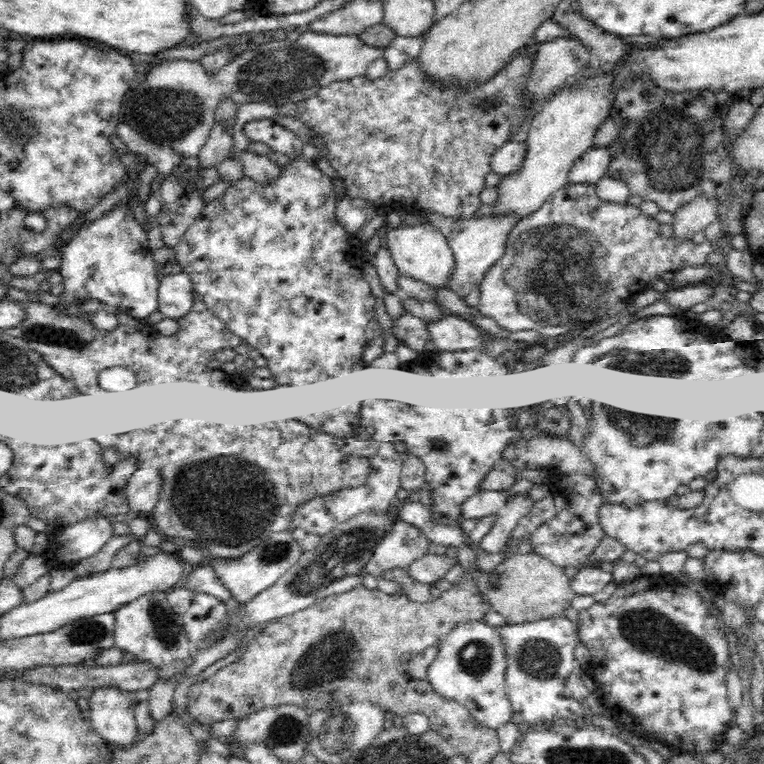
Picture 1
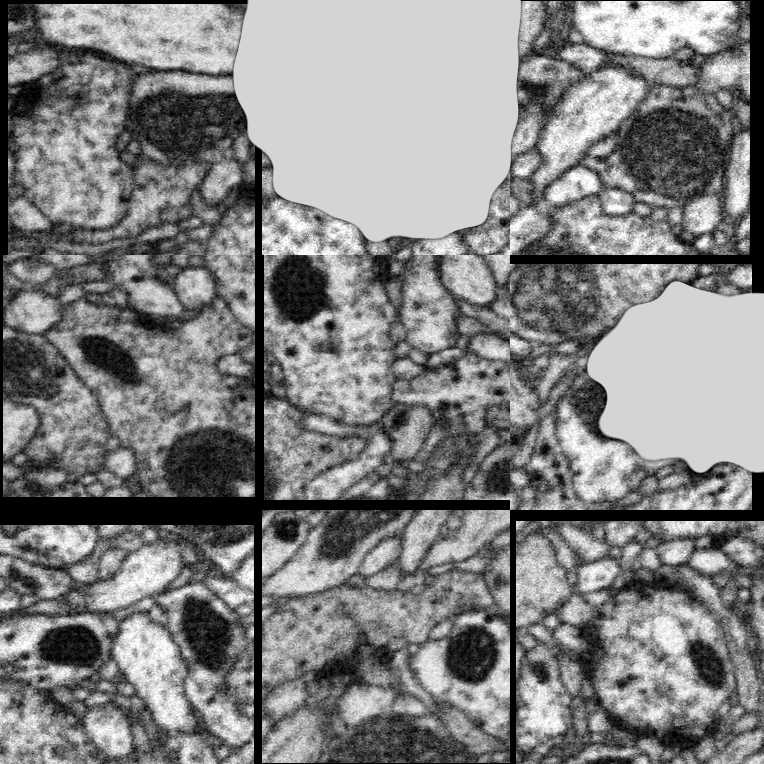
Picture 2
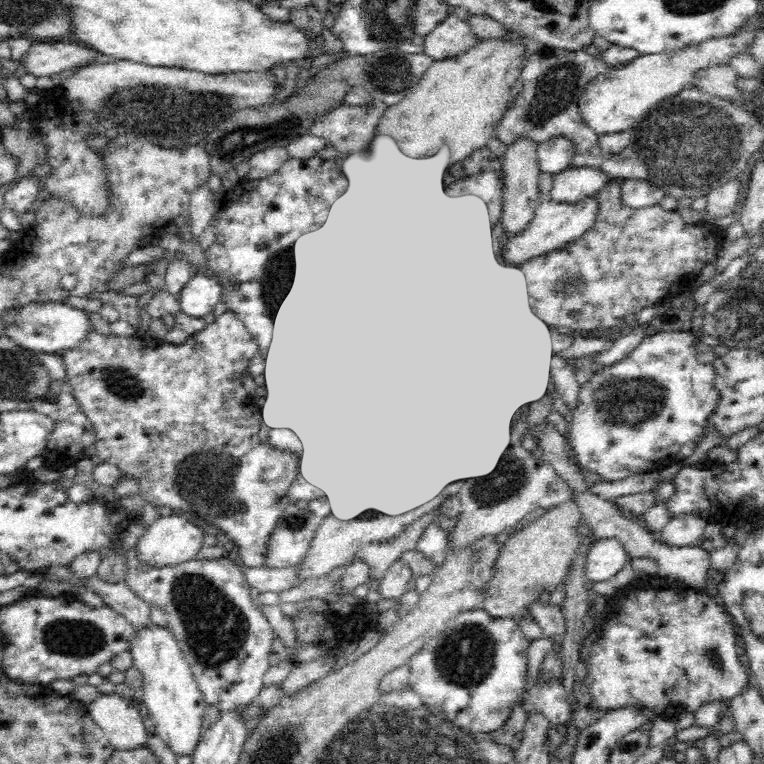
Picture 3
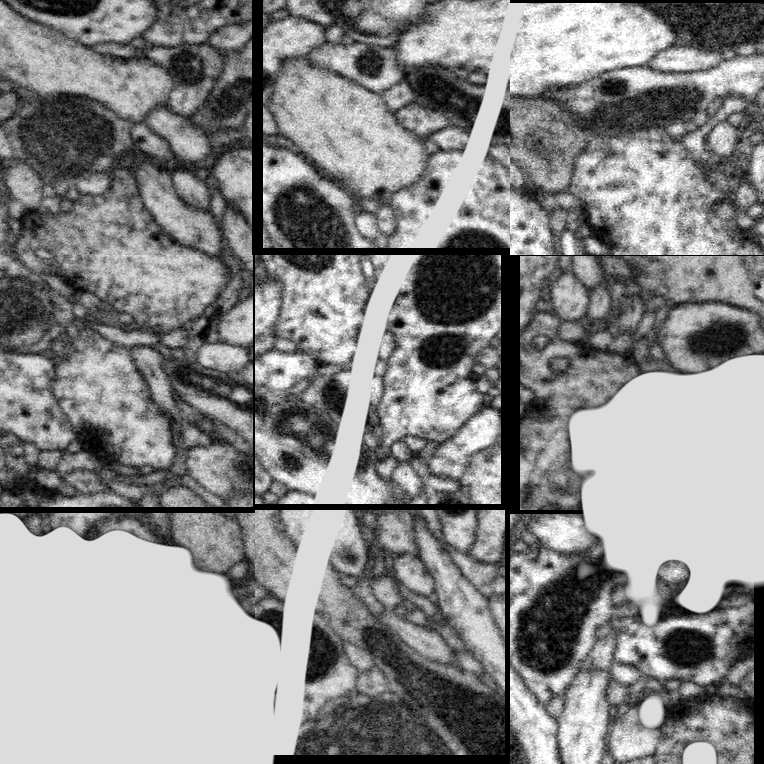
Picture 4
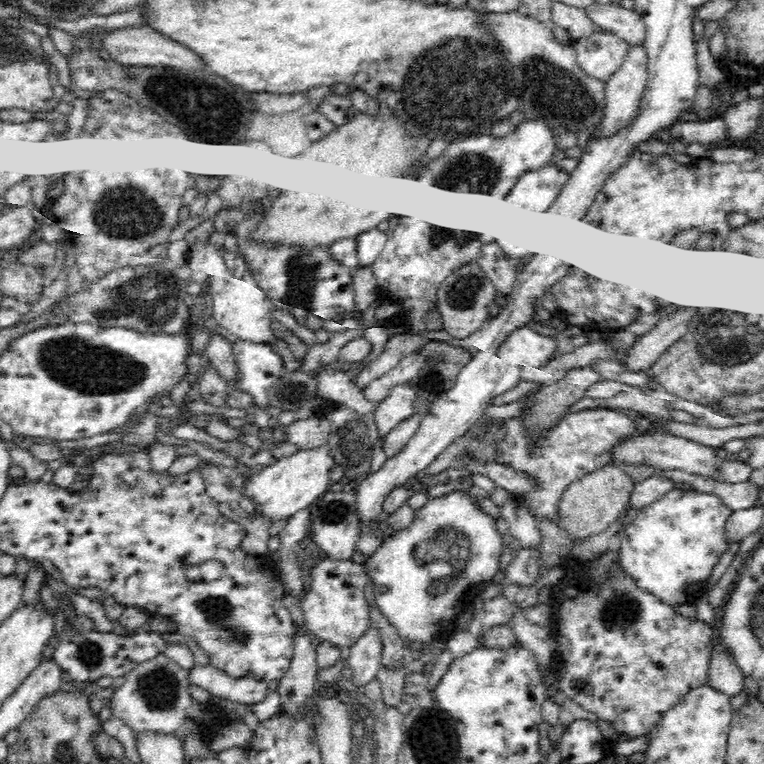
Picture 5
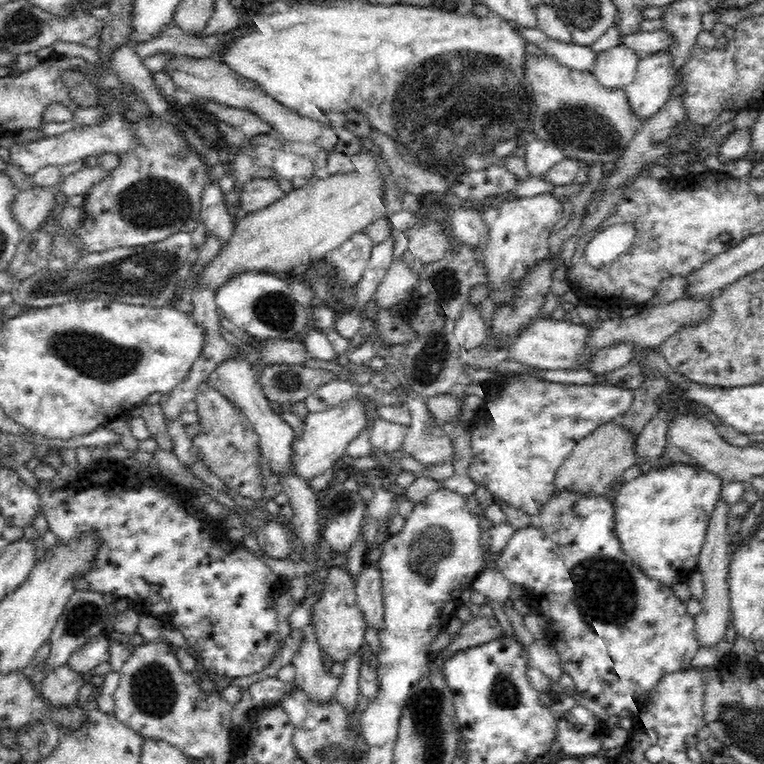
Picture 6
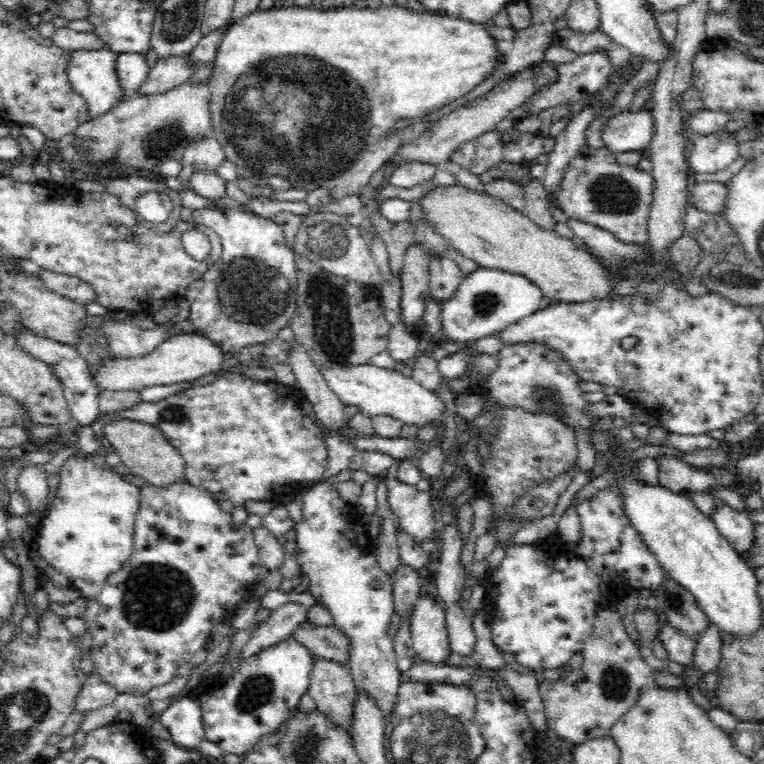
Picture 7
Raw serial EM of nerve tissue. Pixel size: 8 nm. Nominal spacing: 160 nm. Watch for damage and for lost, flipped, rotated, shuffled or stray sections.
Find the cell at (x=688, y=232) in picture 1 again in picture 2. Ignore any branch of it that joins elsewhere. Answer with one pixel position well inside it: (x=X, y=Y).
(x=705, y=214)

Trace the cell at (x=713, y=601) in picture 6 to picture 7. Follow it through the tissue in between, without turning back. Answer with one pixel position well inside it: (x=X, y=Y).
(x=31, y=483)

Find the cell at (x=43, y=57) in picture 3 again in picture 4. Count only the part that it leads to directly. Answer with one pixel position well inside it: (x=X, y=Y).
(x=685, y=59)

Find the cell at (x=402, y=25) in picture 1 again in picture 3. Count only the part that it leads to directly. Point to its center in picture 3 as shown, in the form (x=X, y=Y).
(x=450, y=39)

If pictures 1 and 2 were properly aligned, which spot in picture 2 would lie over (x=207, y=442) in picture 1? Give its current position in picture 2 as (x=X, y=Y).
(x=221, y=411)

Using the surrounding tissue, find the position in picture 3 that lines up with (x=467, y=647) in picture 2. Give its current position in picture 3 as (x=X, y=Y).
(x=460, y=649)

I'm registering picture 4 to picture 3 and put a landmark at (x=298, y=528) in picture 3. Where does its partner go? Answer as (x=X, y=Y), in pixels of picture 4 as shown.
(x=462, y=519)

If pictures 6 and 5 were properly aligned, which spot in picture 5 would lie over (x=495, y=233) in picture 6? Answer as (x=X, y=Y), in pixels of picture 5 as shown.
(x=484, y=250)

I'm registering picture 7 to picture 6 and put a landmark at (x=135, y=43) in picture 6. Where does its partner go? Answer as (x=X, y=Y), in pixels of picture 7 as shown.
(x=632, y=36)

